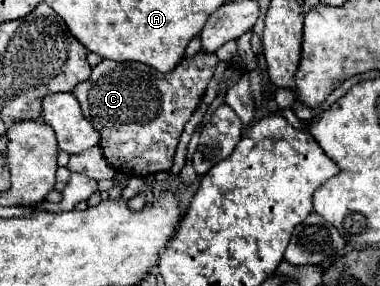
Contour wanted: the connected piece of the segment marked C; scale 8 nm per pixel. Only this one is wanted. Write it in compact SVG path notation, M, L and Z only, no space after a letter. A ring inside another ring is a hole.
M199 51L195 57L183 59L173 71L159 73L143 63L103 59L93 67L91 77L75 87L73 95L87 121L101 135L99 147L117 173L127 177L147 177L167 171L173 165L183 127L201 103L217 61L215 53ZM207 61L213 61L213 67L207 65Z

